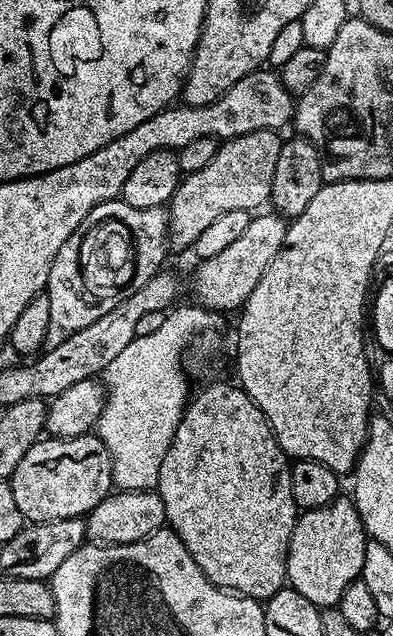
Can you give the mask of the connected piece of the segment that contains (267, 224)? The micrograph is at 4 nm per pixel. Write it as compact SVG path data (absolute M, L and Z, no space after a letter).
M273 210L266 211L251 215L244 234L240 234L240 238L230 243L221 254L216 254L197 265L199 268L194 272L194 296L201 307L211 312L229 314L233 308L234 311L241 309L248 294L256 290L256 282L260 282L264 270L268 270L272 258L276 258L283 242L286 241L288 227L287 217Z

